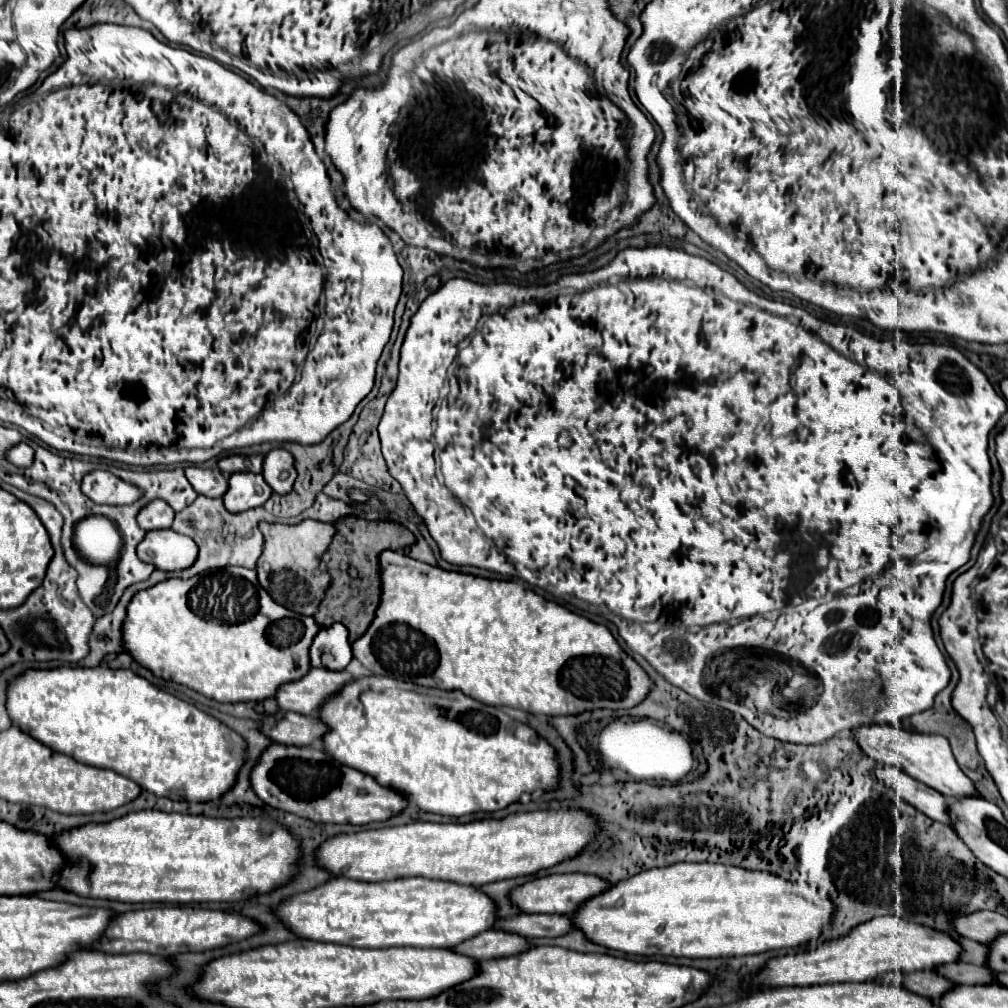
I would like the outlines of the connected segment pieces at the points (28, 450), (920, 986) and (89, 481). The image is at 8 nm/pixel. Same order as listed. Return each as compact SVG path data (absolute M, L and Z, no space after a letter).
M20 442L16 444L10 452L8 452L10 462L14 462L16 466L31 466L34 462L34 450L28 444Z
M922 970L922 972L912 972L912 974L902 974L900 986L926 998L938 998L944 992L948 992L954 984L938 976L934 970Z
M106 470L88 472L82 478L82 492L96 504L134 504L144 490Z

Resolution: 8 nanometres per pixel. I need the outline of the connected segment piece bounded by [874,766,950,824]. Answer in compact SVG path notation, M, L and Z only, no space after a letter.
M894 766L878 768L878 770L874 770L874 776L878 782L884 782L884 786L896 790L896 794L900 794L900 798L904 798L904 802L908 802L916 810L924 812L928 818L950 824L948 806L946 806L948 802L936 790L920 784L918 780L906 776L904 772L900 772Z

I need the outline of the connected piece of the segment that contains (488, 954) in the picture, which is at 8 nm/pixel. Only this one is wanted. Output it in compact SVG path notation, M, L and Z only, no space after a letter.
M486 930L484 934L478 934L476 938L470 938L464 942L464 946L452 946L454 952L476 958L476 960L490 960L500 958L508 954L516 954L522 950L528 950L528 942L522 936L508 934L502 930Z

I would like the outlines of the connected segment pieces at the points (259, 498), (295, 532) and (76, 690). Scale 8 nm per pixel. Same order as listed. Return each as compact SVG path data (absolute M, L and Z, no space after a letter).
M238 472L230 476L230 486L224 494L224 506L230 512L244 512L248 508L262 506L270 496L272 490L262 474Z
M302 520L300 524L268 524L260 522L260 532L264 534L264 552L256 564L260 586L282 606L314 616L320 602L324 600L324 590L330 586L330 574L322 562L328 546L336 534L336 528L318 520Z
M106 666L28 670L10 684L6 706L8 714L12 714L10 718L14 726L44 746L64 752L82 764L110 768L122 776L128 776L140 788L170 800L216 800L236 784L238 772L246 762L246 740L238 732L202 712L194 704L156 688L132 670L112 670Z

